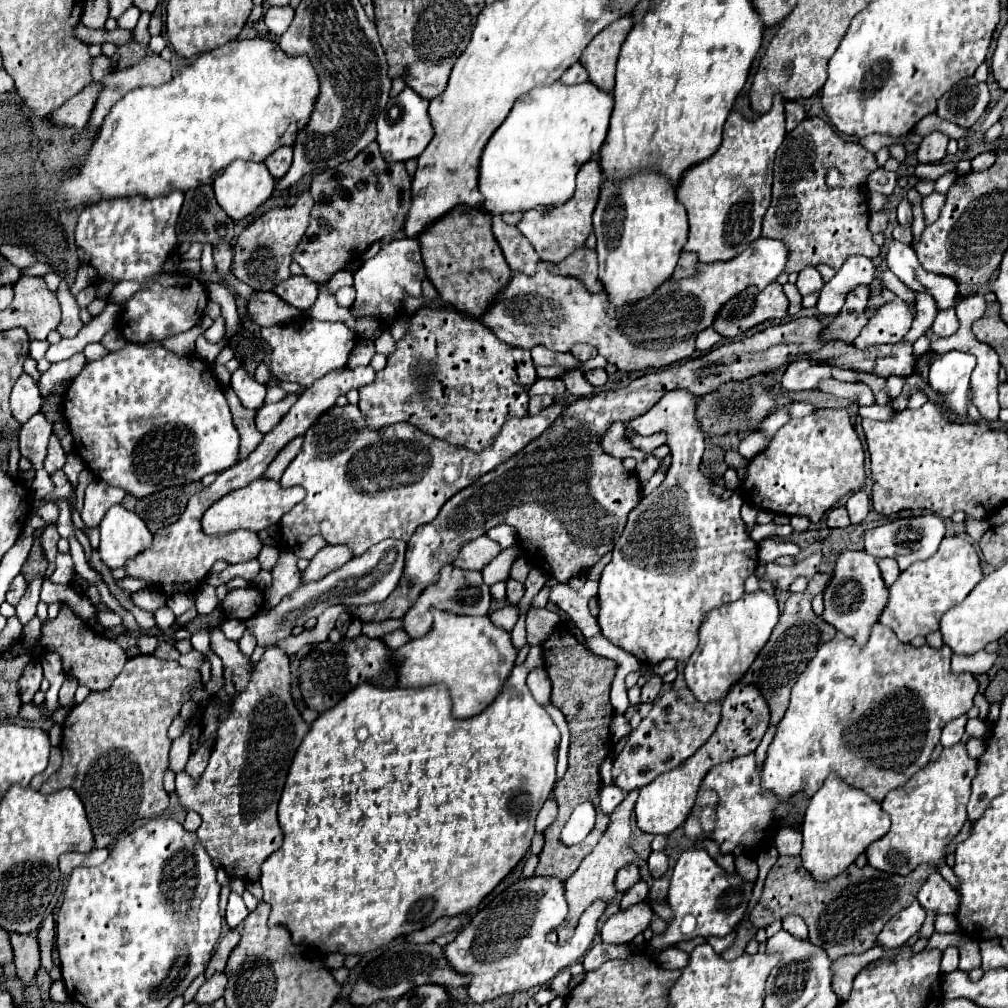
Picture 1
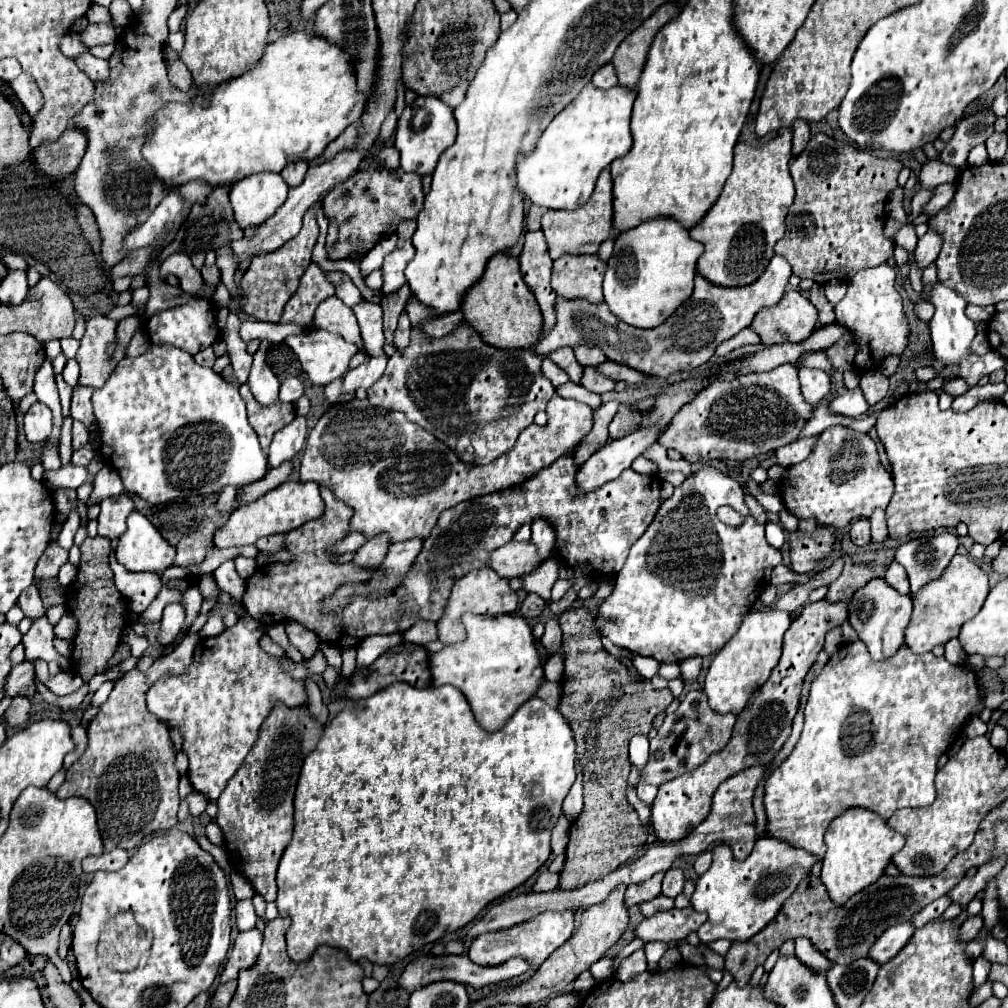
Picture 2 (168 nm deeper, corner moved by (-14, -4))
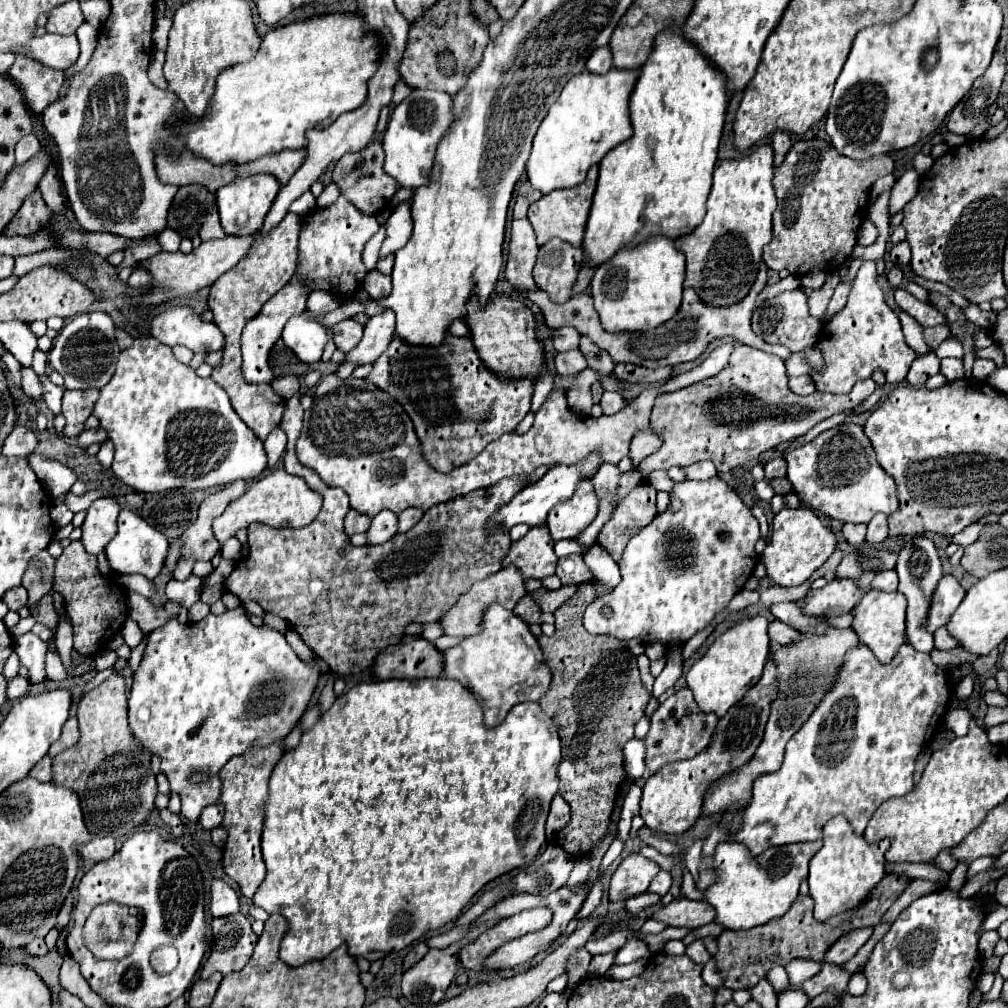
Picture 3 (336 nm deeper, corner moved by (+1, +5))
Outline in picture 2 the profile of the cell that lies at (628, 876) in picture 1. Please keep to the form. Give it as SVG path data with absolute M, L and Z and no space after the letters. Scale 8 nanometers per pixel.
M664 872L654 874L654 876L652 876L650 880L646 880L646 882L628 886L628 890L626 890L626 898L624 898L626 908L630 908L630 906L638 906L638 904L648 902L648 900L654 900L656 894L660 894L662 878L664 878Z

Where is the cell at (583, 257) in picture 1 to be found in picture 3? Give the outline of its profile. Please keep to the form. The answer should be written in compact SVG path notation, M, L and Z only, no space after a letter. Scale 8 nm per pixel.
M551 239L539 249L533 269L533 279L539 289L547 291L555 303L565 303L571 297L577 273L583 265L583 249L567 245L567 241Z

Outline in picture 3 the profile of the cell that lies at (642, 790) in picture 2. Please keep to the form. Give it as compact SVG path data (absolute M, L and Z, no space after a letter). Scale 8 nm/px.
M637 737L629 739L629 743L625 743L625 747L623 747L623 765L625 765L629 779L637 781L643 775L643 771L645 771L643 757L645 757L643 741Z

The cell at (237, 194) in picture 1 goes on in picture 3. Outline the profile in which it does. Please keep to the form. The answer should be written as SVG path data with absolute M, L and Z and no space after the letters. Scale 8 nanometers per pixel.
M251 175L245 179L235 179L229 185L223 185L217 189L217 209L221 217L221 225L227 235L251 235L255 233L263 219L265 213L269 211L277 191L279 191L279 181L273 175Z

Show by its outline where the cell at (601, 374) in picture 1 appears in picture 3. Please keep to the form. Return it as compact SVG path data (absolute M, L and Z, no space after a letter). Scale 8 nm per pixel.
M579 349L557 353L555 357L555 367L559 375L577 375L583 369L587 369L587 361Z

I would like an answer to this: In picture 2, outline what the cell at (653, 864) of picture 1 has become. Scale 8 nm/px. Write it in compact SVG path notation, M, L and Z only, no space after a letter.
M670 868L666 872L666 876L664 876L664 882L662 882L662 894L668 896L668 898L676 898L682 890L684 890L684 874L682 874L682 870Z

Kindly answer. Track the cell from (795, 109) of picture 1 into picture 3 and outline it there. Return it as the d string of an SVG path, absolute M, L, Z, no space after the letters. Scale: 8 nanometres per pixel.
M787 131L773 133L771 147L773 147L773 153L775 153L775 165L781 165L781 161L785 159L785 153L791 149L791 135Z

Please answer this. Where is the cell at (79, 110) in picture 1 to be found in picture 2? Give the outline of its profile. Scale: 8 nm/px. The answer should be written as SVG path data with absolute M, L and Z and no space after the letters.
M66 130L54 144L40 146L34 152L36 170L52 180L68 178L86 152L86 138L80 130Z

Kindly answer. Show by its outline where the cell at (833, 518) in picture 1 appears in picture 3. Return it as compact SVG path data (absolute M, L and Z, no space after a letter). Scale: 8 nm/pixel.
M845 523L843 525L843 537L847 543L859 547L865 541L865 525L863 523Z

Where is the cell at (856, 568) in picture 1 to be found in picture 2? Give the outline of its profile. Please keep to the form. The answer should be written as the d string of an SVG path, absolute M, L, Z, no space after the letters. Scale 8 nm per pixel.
M874 578L864 588L860 588L860 592L856 592L854 598L850 600L848 622L858 632L858 638L868 646L874 660L888 660L904 644L904 630L908 628L912 608L914 606L910 596L902 596L896 590L892 590L892 586L888 586L884 580Z

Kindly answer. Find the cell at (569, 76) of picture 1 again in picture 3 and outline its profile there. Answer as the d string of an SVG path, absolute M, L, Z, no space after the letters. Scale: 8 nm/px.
M601 47L601 49L597 49L597 51L589 57L589 61L587 61L587 71L597 73L597 75L603 75L603 73L607 73L609 69L611 69L611 51L609 51L609 47Z

